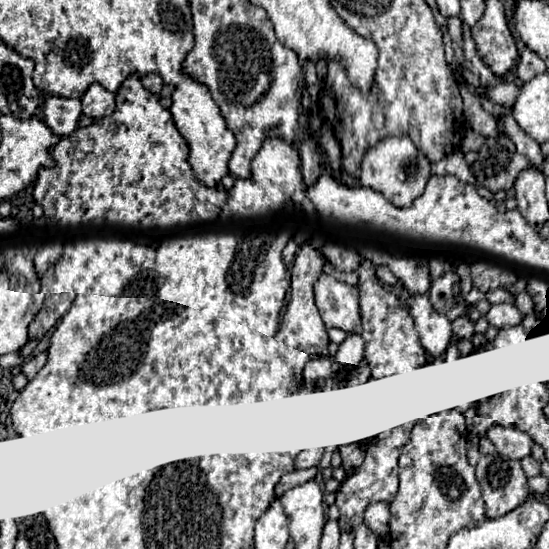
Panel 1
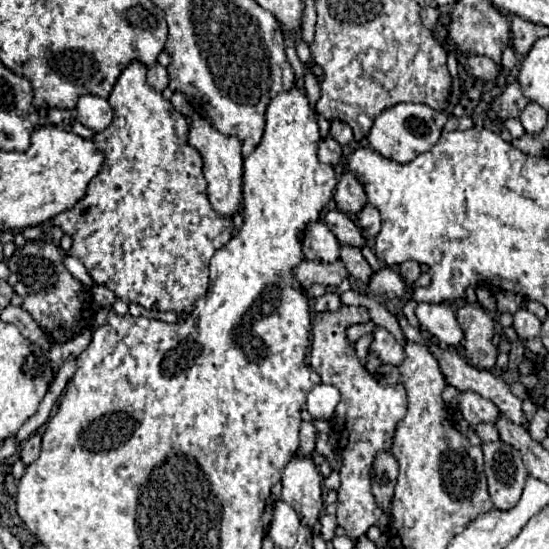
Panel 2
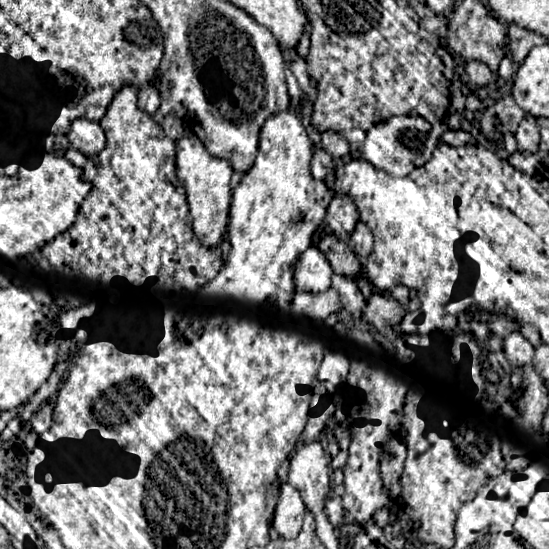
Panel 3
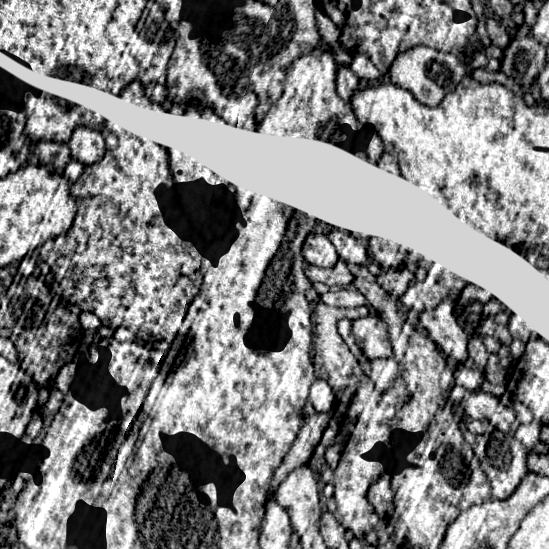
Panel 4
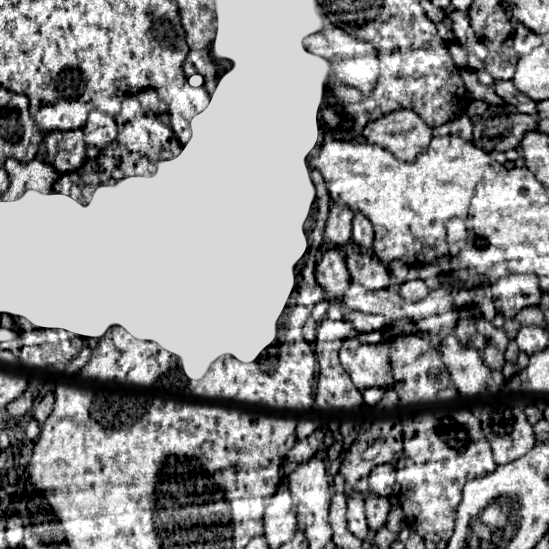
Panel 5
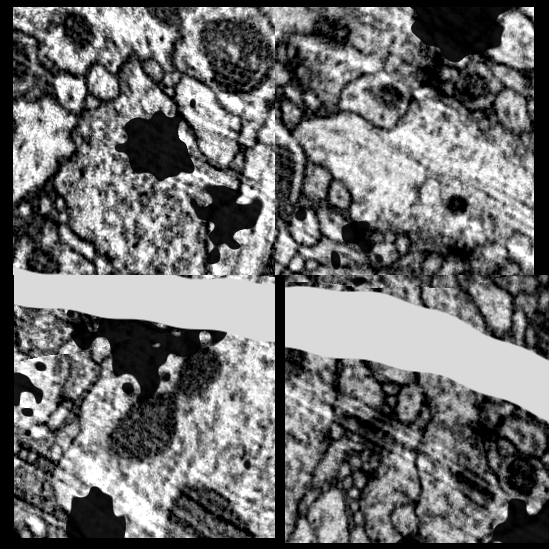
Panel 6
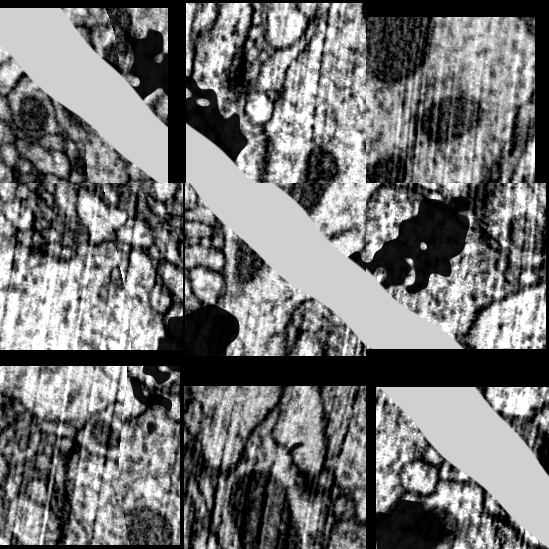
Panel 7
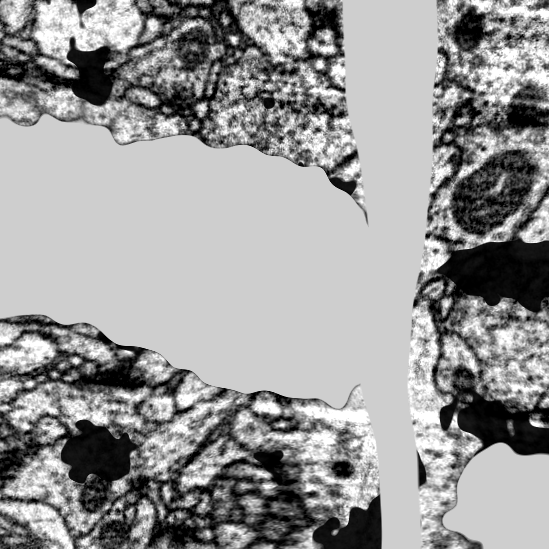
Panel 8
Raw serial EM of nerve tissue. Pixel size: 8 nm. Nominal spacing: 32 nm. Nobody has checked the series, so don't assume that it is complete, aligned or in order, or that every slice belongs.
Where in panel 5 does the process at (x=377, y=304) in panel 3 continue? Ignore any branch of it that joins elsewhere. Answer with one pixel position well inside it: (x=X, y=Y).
(x=416, y=290)

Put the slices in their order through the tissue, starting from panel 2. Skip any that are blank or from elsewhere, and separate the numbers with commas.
2, 3, 7, 4, 8, 6, 1, 5

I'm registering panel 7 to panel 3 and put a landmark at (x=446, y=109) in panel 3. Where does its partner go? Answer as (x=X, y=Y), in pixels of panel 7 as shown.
(x=70, y=458)

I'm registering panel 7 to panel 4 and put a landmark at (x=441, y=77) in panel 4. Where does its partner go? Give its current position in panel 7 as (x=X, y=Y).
(x=103, y=431)

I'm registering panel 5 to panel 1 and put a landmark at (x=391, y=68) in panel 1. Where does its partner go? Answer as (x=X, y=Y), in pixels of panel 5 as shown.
(x=390, y=67)

